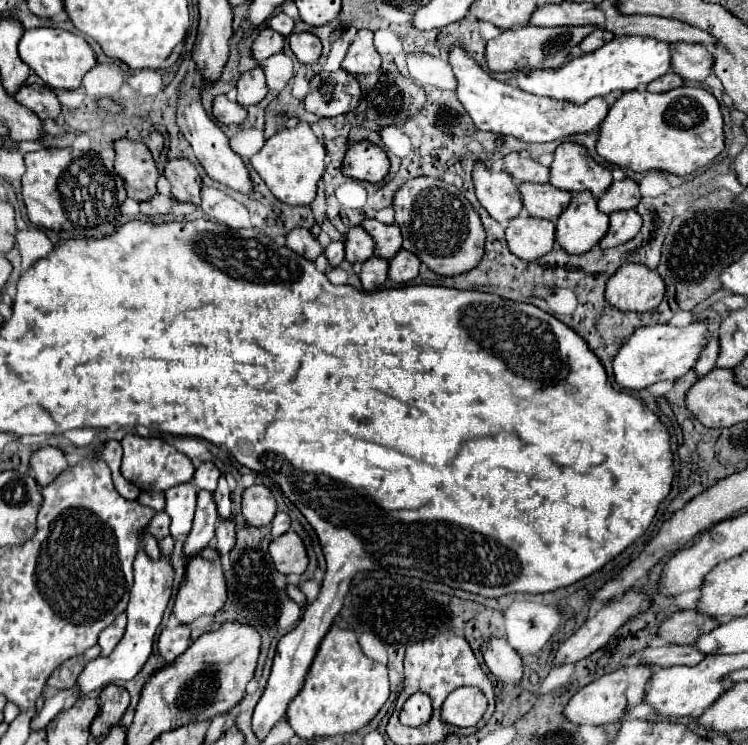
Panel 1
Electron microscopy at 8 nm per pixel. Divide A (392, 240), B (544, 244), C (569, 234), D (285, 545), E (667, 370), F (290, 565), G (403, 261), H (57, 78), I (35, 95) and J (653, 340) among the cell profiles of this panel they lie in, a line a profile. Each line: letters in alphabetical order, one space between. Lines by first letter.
A
B
C
D F
E J
G
H
I

